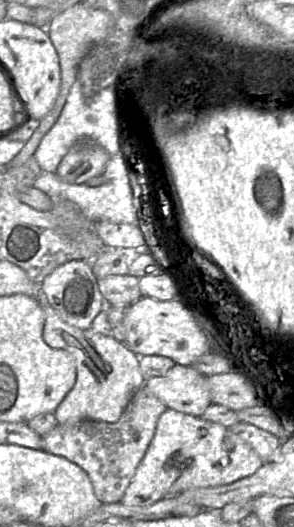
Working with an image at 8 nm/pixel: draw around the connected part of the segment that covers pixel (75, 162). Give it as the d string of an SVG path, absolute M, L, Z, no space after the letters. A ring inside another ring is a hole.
M80 138L59 164L56 175L70 184L83 184L104 173L109 161L108 152L91 138Z

